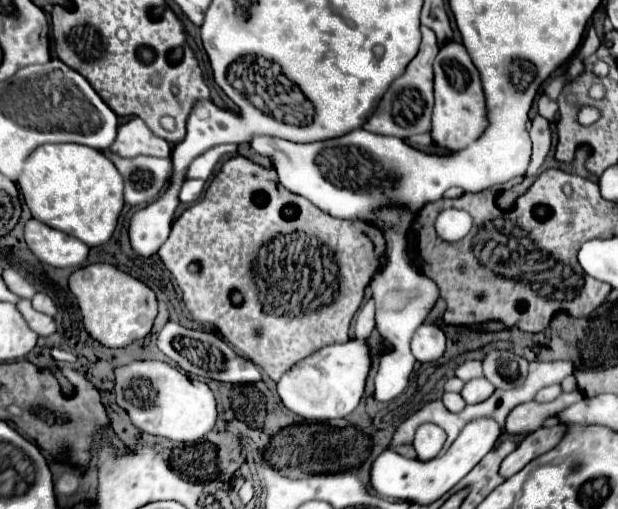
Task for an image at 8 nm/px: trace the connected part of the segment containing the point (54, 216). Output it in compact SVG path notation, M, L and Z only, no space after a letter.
M82 144L38 146L26 160L18 184L36 220L76 236L88 246L100 246L112 238L124 208L120 172L100 150Z

